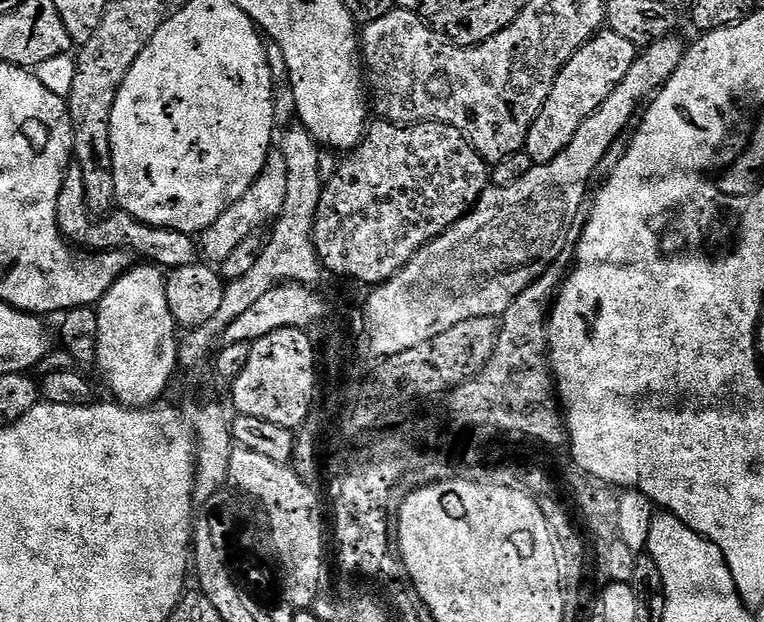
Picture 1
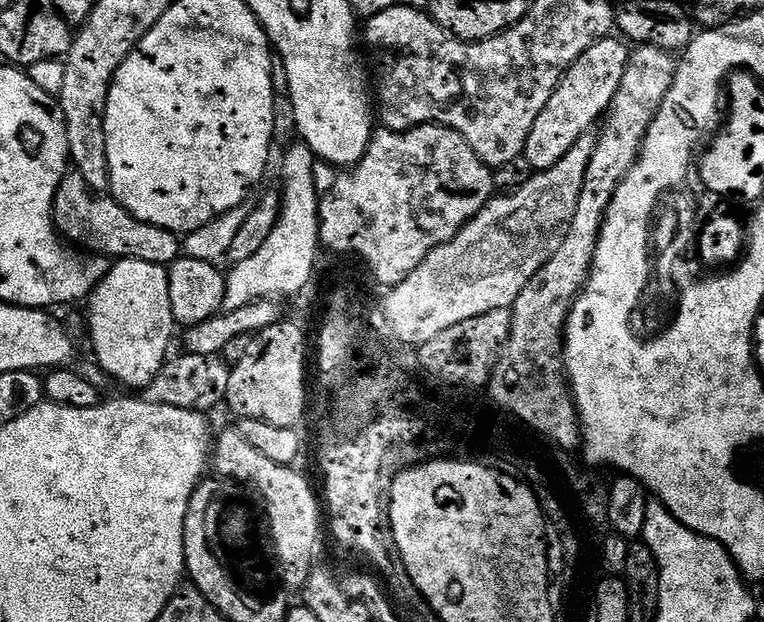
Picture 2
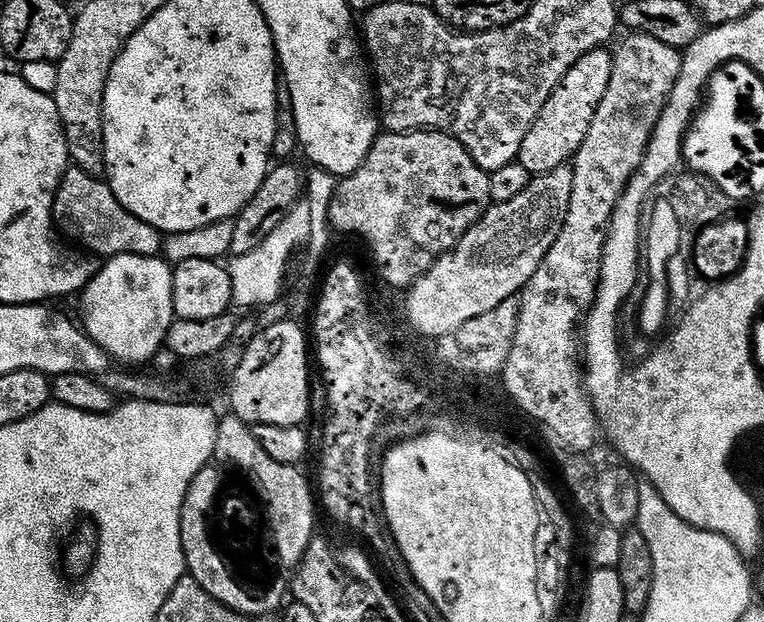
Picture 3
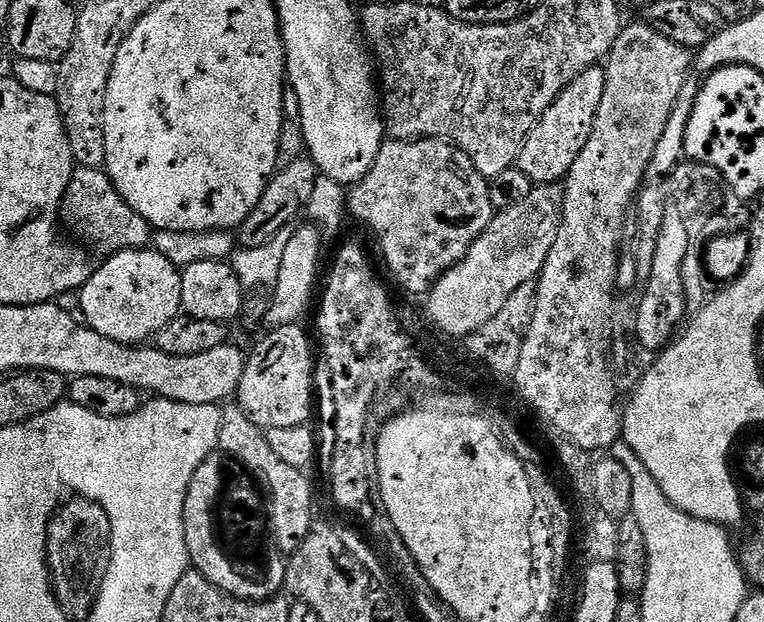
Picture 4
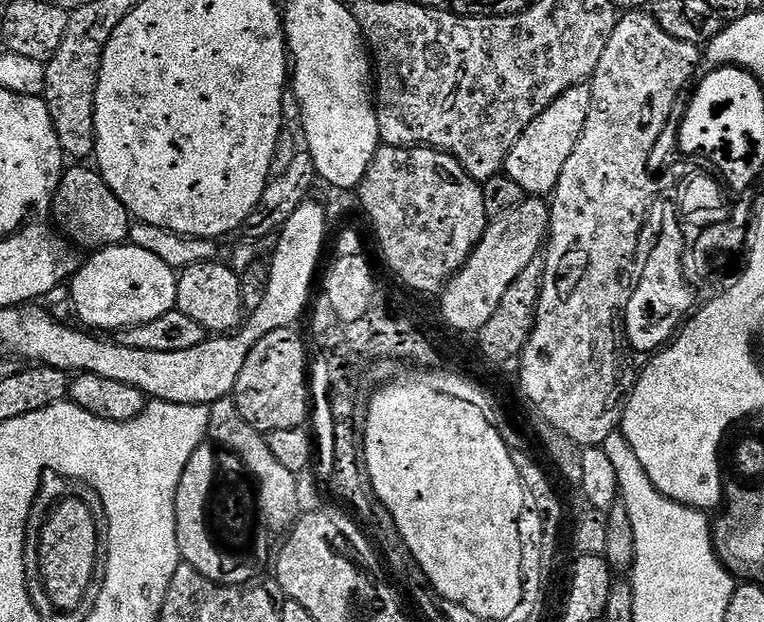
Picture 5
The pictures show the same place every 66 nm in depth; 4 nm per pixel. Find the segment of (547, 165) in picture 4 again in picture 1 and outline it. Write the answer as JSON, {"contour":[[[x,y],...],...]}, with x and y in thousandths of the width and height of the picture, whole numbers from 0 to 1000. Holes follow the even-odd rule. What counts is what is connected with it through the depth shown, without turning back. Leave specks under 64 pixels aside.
{"contour":[[[791,48],[742,92],[743,105],[733,109],[711,177],[703,183],[702,195],[691,207],[688,246],[691,244],[698,265],[720,260],[730,248],[736,248],[741,235],[746,235],[762,196],[776,186],[788,164],[793,164],[793,158],[798,158],[798,151],[812,137],[814,125],[819,125],[834,88],[834,72],[814,61],[814,55]]]}

